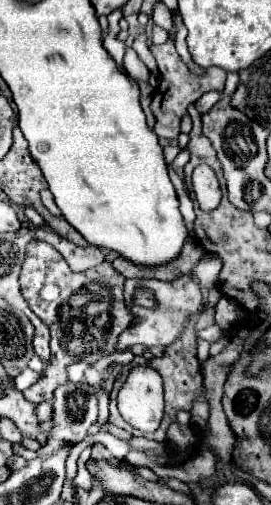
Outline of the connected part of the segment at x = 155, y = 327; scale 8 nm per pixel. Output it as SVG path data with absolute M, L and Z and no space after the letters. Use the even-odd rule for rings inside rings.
M180 276L174 282L140 280L140 278L126 280L124 296L126 296L126 306L134 312L134 324L130 324L130 328L120 334L118 344L116 344L116 352L124 352L126 348L134 348L134 346L144 346L144 348L152 348L152 346L158 346L158 344L170 346L172 342L176 342L182 336L186 322L194 314L198 314L202 310L202 306L204 306L202 290L190 276ZM136 288L150 290L154 294L154 298L156 298L156 308L148 310L148 308L142 308L142 306L134 304L134 290Z

